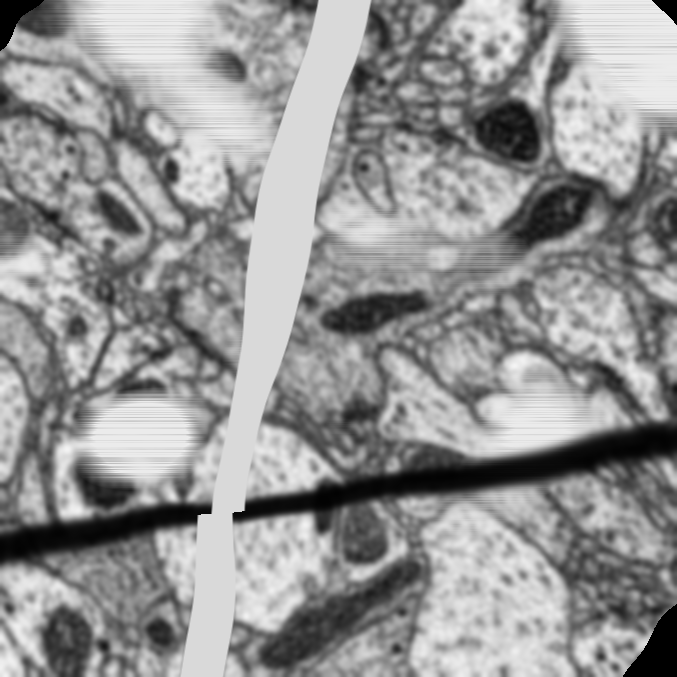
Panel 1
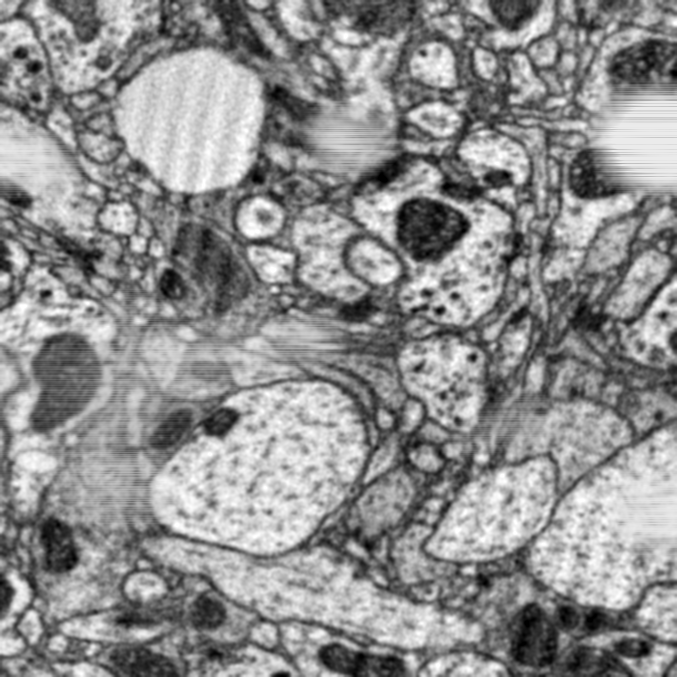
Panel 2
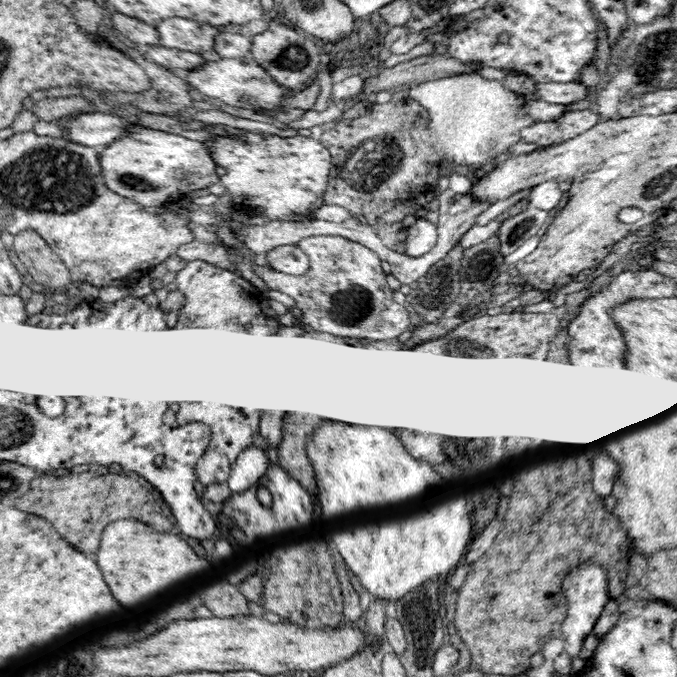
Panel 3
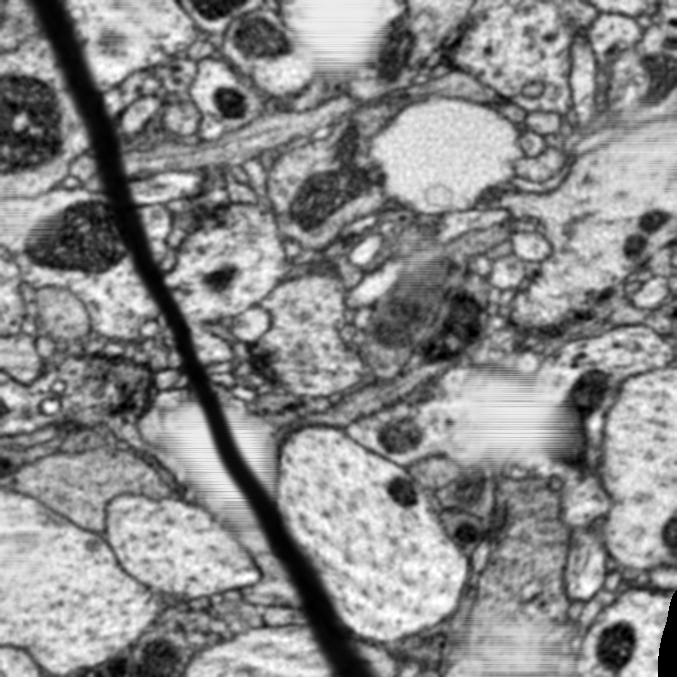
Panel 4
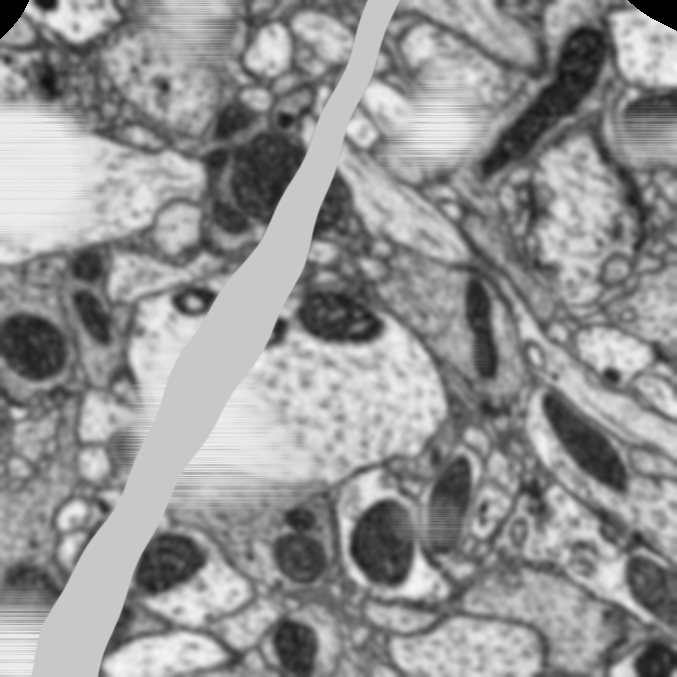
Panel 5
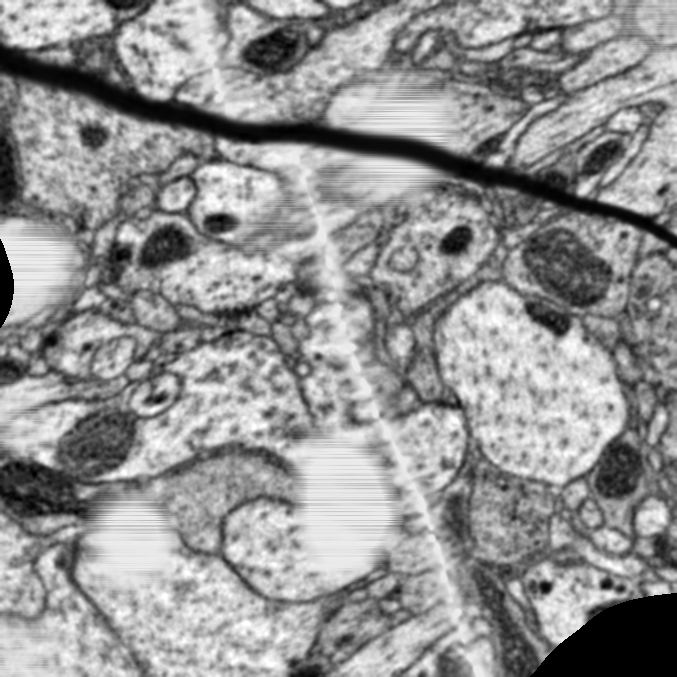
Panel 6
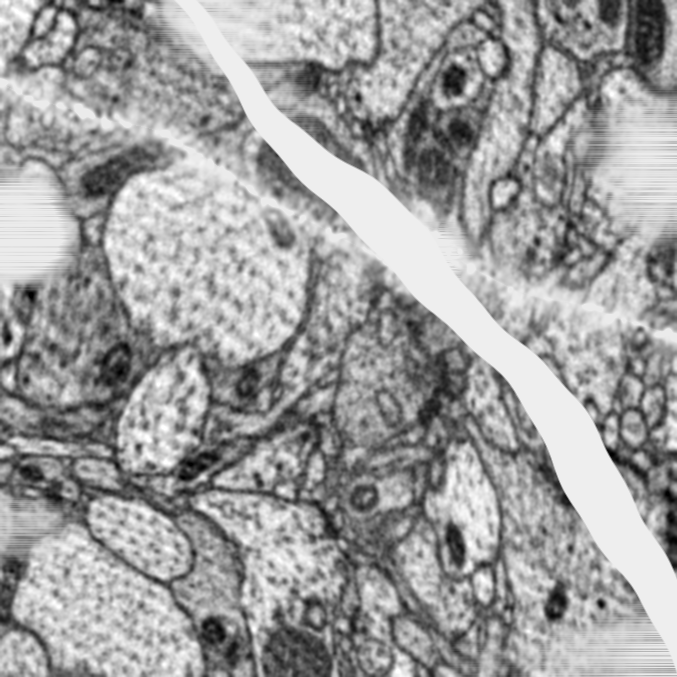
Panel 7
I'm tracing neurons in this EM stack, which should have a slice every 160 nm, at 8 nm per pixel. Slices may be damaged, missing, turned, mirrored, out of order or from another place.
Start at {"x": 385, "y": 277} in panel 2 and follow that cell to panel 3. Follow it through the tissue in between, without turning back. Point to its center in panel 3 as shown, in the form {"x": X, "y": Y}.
{"x": 290, "y": 260}

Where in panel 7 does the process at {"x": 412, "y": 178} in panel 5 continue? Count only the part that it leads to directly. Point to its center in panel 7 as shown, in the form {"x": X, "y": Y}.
{"x": 526, "y": 235}

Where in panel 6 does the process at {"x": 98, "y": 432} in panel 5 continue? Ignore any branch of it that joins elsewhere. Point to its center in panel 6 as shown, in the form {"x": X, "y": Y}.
{"x": 654, "y": 515}

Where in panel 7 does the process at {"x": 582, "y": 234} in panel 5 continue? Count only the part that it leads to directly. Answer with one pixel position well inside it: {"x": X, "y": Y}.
{"x": 581, "y": 334}

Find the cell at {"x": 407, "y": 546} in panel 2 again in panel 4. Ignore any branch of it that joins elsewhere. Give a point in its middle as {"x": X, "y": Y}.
{"x": 282, "y": 587}

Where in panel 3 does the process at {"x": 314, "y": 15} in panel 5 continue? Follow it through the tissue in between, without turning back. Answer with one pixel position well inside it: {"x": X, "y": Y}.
{"x": 572, "y": 124}

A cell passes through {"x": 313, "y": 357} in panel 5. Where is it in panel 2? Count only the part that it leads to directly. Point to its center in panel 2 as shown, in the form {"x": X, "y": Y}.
{"x": 278, "y": 452}

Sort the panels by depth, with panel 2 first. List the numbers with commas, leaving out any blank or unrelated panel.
2, 4, 3, 6, 7, 1, 5

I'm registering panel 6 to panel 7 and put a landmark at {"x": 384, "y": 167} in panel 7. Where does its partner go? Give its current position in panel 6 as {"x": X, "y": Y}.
{"x": 550, "y": 211}

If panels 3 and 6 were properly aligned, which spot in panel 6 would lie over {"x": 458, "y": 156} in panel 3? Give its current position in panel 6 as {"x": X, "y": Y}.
{"x": 524, "y": 110}

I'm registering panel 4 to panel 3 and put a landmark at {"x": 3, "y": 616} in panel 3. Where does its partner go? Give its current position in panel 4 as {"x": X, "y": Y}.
{"x": 6, "y": 599}

